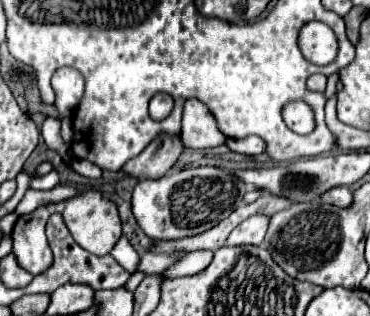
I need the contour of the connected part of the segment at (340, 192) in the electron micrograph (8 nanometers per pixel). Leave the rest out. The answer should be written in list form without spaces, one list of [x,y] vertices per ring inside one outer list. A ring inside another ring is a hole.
[[[332,188],[330,192],[326,192],[324,196],[322,196],[322,200],[324,202],[328,202],[328,204],[334,204],[334,206],[338,206],[338,208],[348,208],[350,204],[352,204],[352,192],[350,192],[350,188]]]

